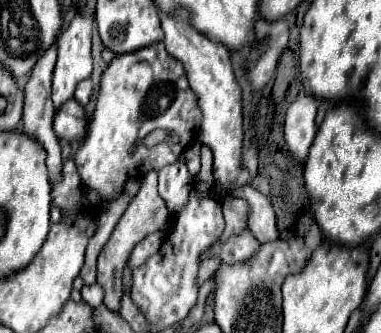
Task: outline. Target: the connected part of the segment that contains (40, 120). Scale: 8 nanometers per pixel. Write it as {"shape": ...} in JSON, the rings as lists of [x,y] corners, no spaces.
{"shape":[[[53,45],[31,71],[31,77],[25,85],[25,111],[23,111],[23,121],[21,121],[21,131],[27,137],[39,141],[43,149],[47,151],[47,169],[49,169],[51,181],[61,179],[61,145],[53,131],[53,101],[51,101],[51,75],[55,67],[55,57],[57,57],[57,45]]]}

